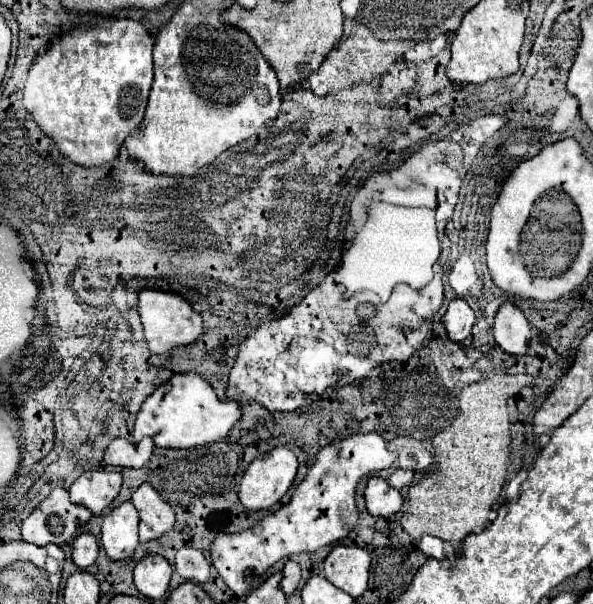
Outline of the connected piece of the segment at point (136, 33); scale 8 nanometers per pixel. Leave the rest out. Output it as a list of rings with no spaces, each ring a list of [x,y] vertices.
[[[132,18],[80,26],[56,40],[44,54],[36,56],[24,88],[24,106],[38,128],[54,140],[64,158],[74,164],[94,168],[112,162],[124,140],[140,126],[153,82],[154,40],[144,26]]]

